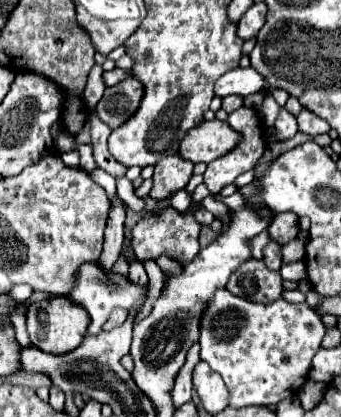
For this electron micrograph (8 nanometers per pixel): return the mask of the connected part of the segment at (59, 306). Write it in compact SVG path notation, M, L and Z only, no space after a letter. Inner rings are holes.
M51 296L43 302L35 302L27 310L27 332L31 338L31 344L39 350L51 352L51 354L65 354L67 350L73 350L83 342L87 328L91 324L91 318L87 310L79 304L75 304L69 296Z

